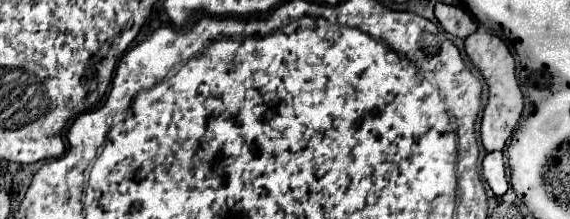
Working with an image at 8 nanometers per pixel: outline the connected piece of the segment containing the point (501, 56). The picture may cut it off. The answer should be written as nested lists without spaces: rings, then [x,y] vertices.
[[[492,33],[468,35],[464,39],[464,47],[466,47],[470,61],[482,71],[482,75],[488,83],[488,89],[490,89],[490,99],[488,99],[488,105],[484,107],[482,123],[480,123],[482,145],[488,153],[490,151],[502,151],[508,137],[512,135],[516,123],[520,121],[520,115],[522,115],[522,109],[524,109],[524,97],[522,97],[520,87],[518,87],[516,71],[514,71],[514,57],[508,51],[508,47],[504,45],[504,41],[496,35],[492,35]]]

